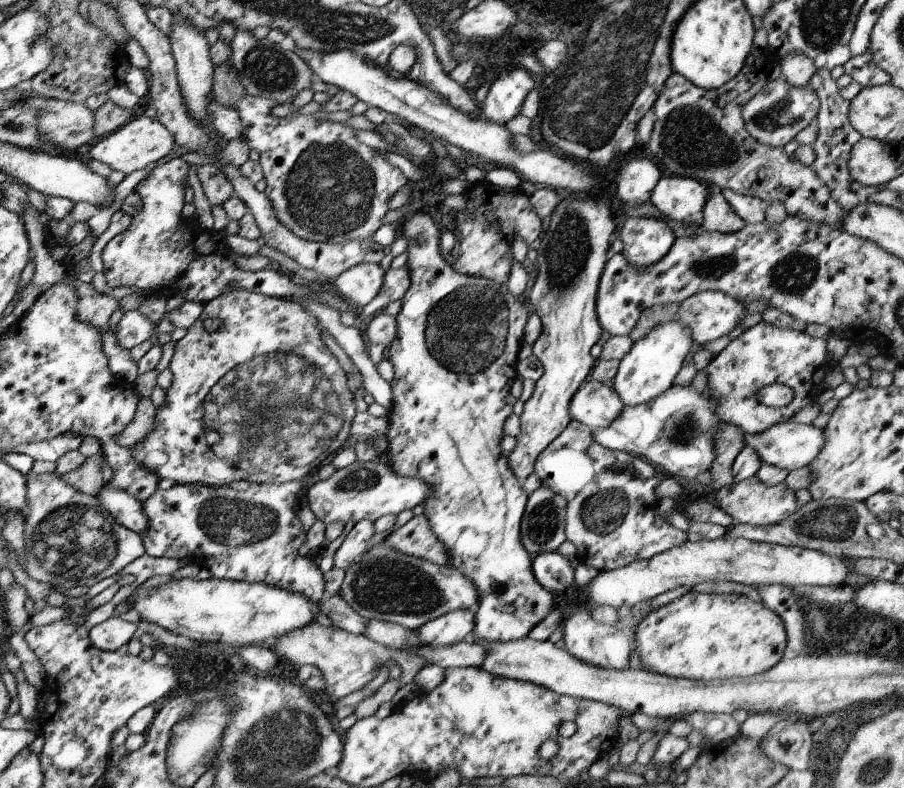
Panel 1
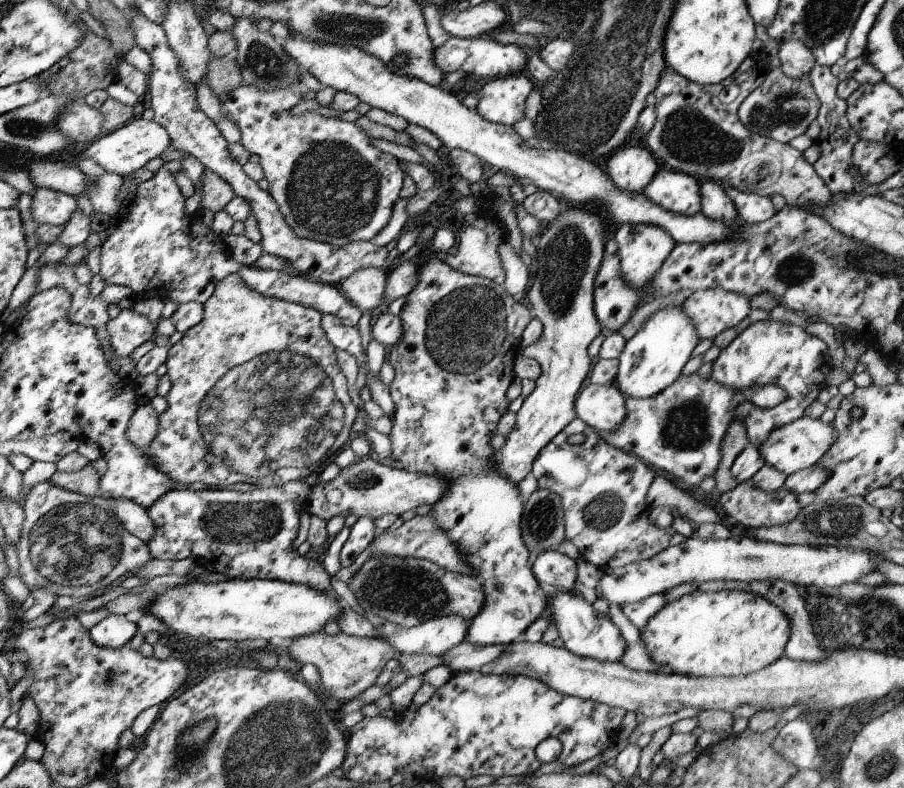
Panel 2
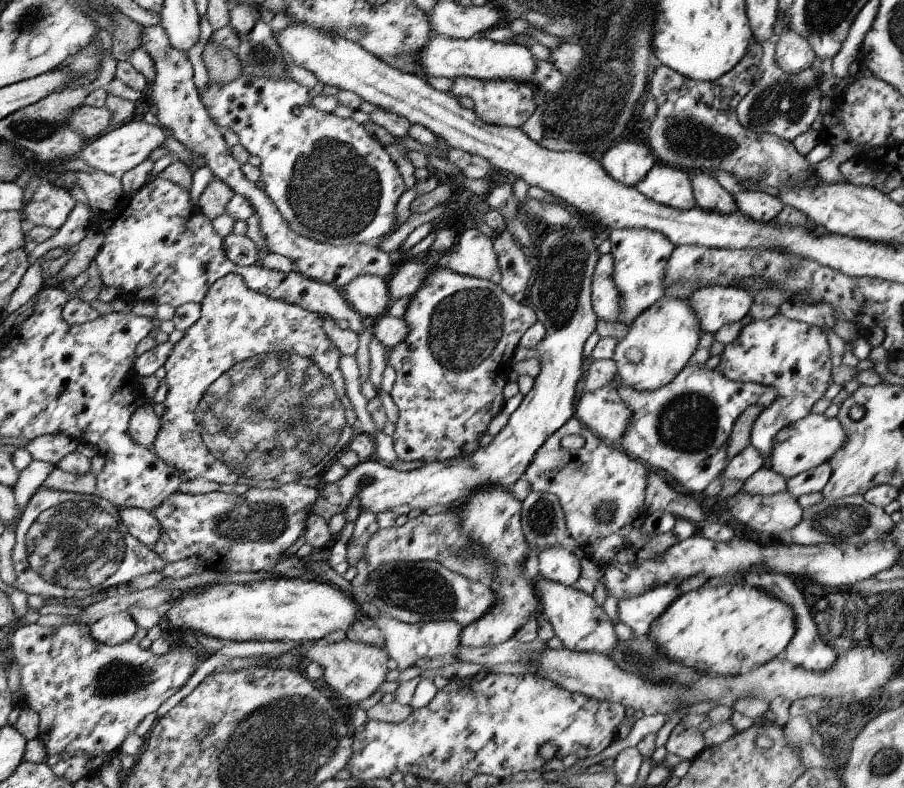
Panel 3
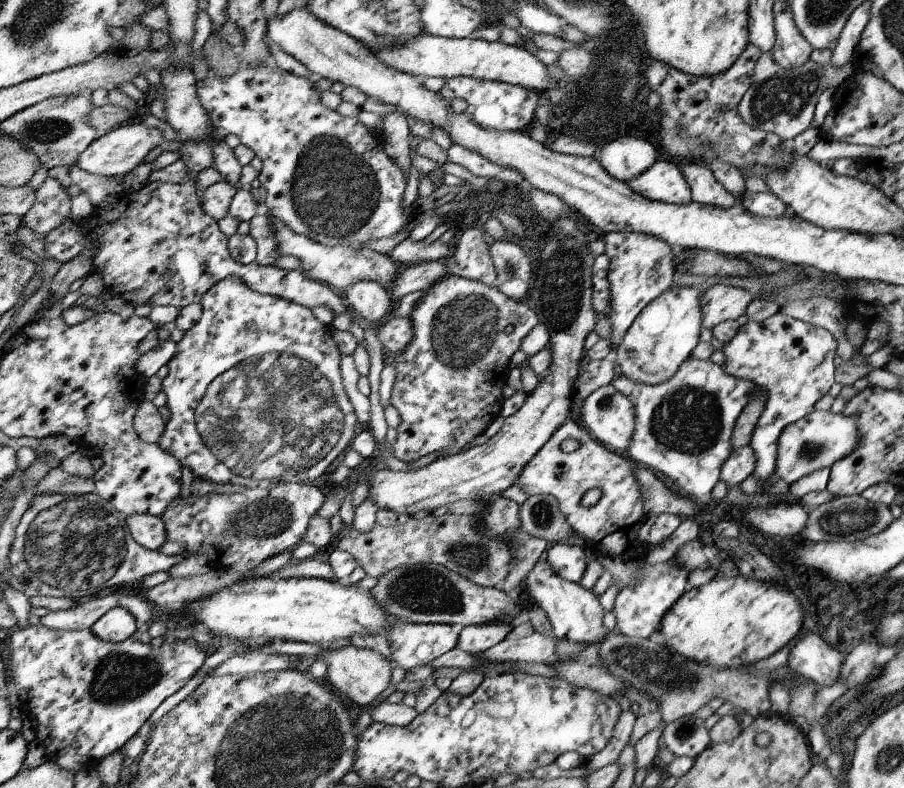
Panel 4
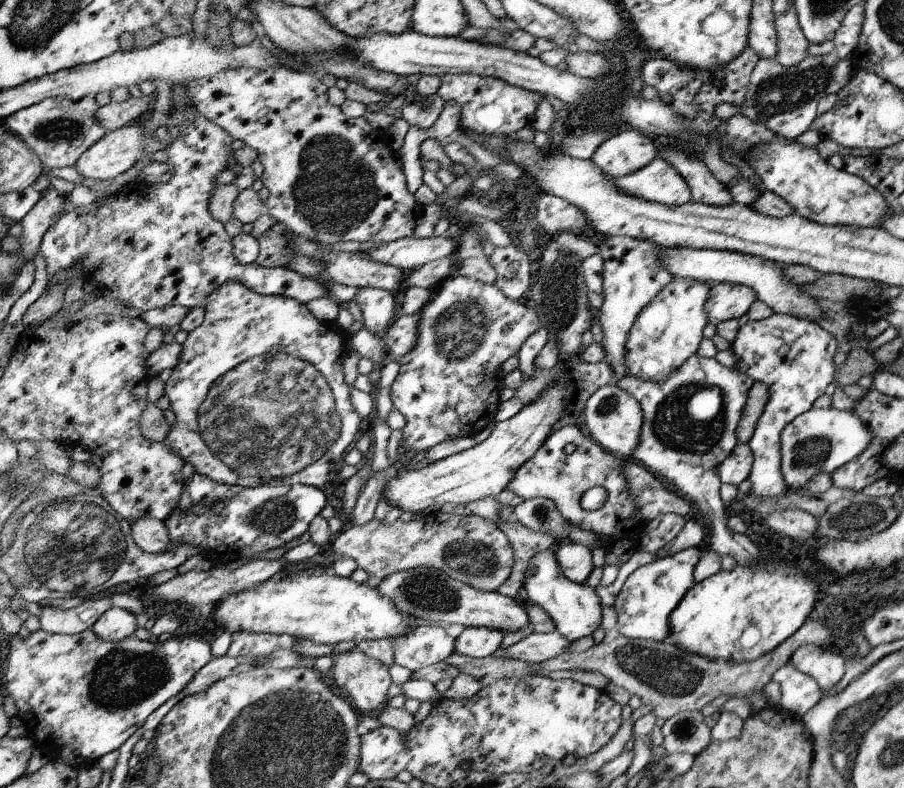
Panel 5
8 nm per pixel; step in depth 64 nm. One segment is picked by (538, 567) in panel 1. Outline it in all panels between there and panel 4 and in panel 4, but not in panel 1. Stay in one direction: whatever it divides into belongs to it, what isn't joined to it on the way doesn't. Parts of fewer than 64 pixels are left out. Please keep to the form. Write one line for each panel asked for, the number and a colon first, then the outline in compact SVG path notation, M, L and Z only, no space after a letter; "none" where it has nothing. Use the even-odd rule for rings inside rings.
2: M557 550L541 552L535 560L535 564L531 566L531 570L545 592L549 592L549 590L571 592L573 590L573 582L577 576L575 560L567 558L565 554L557 552Z
3: M553 546L545 548L539 556L539 574L547 580L573 586L581 576L581 556L573 548Z
4: M573 534L571 544L555 544L547 550L547 562L555 574L563 580L579 584L587 572L587 554L581 536Z

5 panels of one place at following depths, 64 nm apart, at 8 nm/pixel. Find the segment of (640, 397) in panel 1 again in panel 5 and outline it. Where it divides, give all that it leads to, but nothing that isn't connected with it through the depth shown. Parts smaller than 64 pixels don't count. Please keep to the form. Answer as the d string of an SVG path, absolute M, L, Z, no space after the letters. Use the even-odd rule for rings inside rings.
M673 278L669 284L665 284L665 288L661 288L661 292L657 296L653 296L653 300L649 300L649 304L639 312L639 316L635 318L627 342L625 342L625 360L627 360L627 372L629 376L635 376L639 380L651 380L651 382L663 382L673 370L677 370L685 360L689 360L691 356L697 354L697 348L703 340L701 330L707 324L707 316L705 316L705 302L709 298L709 290L711 284L701 284L697 280L683 280L683 278Z

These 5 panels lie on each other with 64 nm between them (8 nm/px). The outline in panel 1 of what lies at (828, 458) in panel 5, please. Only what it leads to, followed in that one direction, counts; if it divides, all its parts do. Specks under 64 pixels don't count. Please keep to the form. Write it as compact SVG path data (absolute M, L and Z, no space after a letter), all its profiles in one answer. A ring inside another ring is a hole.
M783 422L783 424L775 424L771 428L767 428L765 432L751 436L745 436L745 444L751 446L763 464L771 464L771 466L779 466L787 472L791 470L799 470L801 466L809 466L817 454L823 450L825 446L825 430L815 428L813 424L795 424L795 422Z

